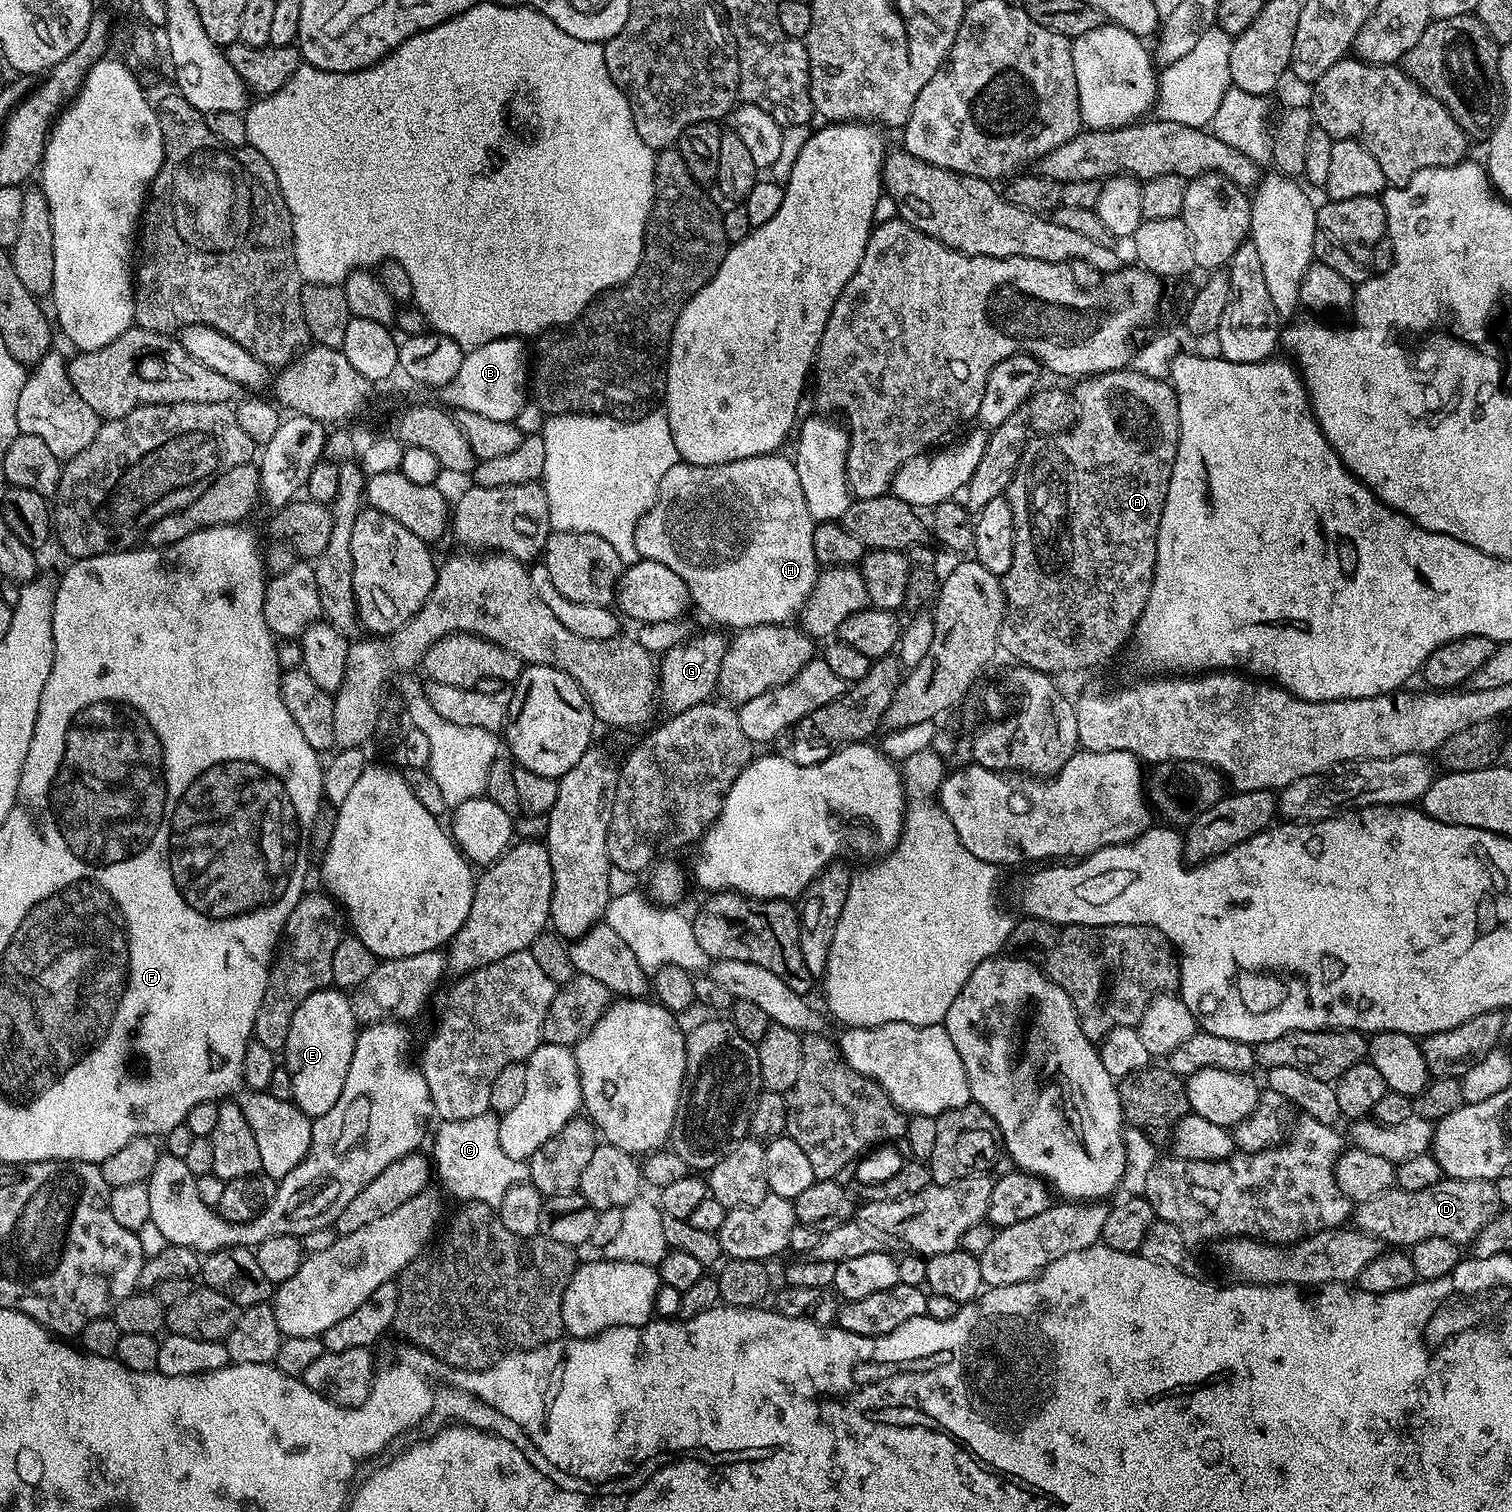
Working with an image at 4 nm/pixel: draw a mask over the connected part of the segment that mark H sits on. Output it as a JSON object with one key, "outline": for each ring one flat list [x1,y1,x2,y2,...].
{"outline":[[726,462,718,466,694,466,693,464,679,463,670,466,668,476,662,478,662,482,658,486,658,494,654,506,650,506,650,510,644,515,634,530,634,546,638,546,638,554,640,559,649,560,650,562,662,562,662,566,667,566,669,570,674,570,674,574,678,574,678,578,682,578,682,582,686,582,686,590,688,591,688,599,704,616,709,616,716,624,725,624,731,630,739,630,742,628,749,628,750,626,758,626,759,624,786,624,789,623,799,613,800,609,804,607,806,598,812,593,812,587,816,584,816,577,818,575,818,565,816,563,816,555,814,554,814,530,817,526,817,521,813,520,810,510,806,510,806,498,802,498,802,490,796,487,795,471,790,470,784,464,768,464,765,468,752,468,756,466,749,466,747,463,741,462,735,464,734,462]]}

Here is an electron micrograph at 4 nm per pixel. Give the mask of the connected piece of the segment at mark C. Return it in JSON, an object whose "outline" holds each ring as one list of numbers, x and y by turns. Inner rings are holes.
{"outline":[[486,1111,478,1118,466,1118,462,1122,454,1122,453,1120,445,1120,435,1125,434,1136,436,1132,436,1141,432,1144,432,1152,430,1151,430,1160,434,1165,434,1172,440,1175,442,1183,448,1187,448,1192,452,1196,457,1196,460,1202,482,1202,499,1206,502,1198,506,1195,506,1190,510,1190,510,1186,522,1184,528,1180,528,1165,525,1161,510,1158,510,1154,506,1154,506,1150,502,1150,502,1142,500,1141,500,1122,499,1119,491,1111]]}

